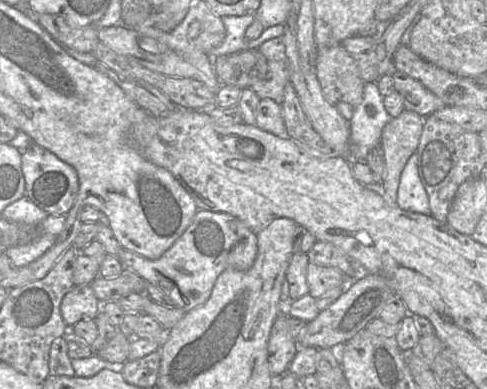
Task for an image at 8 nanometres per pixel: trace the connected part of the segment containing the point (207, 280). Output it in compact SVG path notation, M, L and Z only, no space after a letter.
M198 210L189 226L173 245L158 259L149 259L127 249L120 251L125 268L162 290L174 306L191 311L210 297L218 276L227 268L249 269L257 256L256 232L226 212Z

